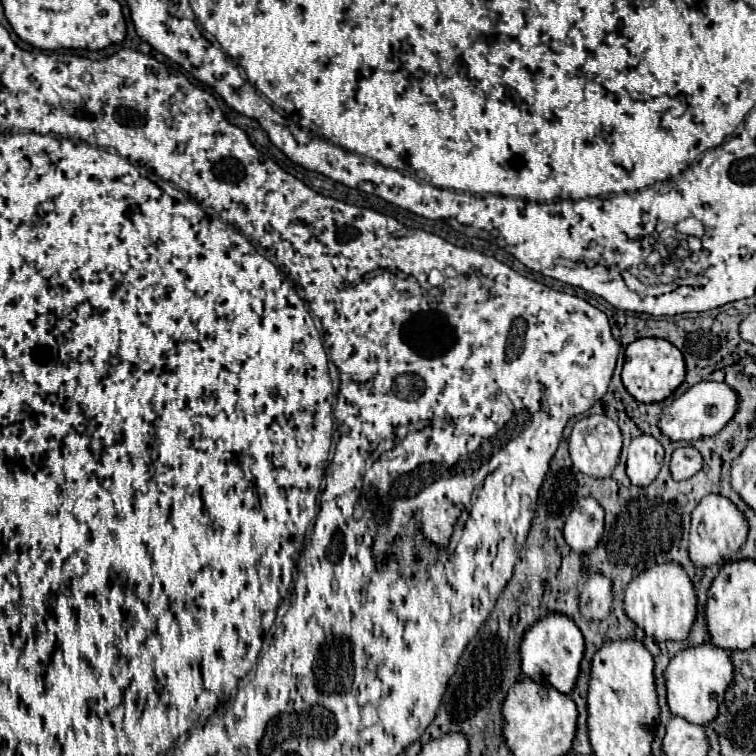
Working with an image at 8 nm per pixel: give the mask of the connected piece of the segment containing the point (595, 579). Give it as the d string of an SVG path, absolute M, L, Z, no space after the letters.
M591 574L581 586L581 614L587 620L603 620L613 606L613 582L609 576Z

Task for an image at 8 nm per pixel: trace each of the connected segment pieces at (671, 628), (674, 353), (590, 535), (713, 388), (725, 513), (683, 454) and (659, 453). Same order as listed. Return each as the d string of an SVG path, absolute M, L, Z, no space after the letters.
M667 562L653 566L631 580L625 588L625 614L657 640L685 640L697 616L697 592L681 564Z
M639 338L631 342L625 350L625 364L623 364L623 384L627 392L637 398L639 402L651 404L669 398L685 380L685 358L671 342L661 338Z
M595 498L579 500L565 522L563 536L575 552L591 552L599 544L605 526L605 512Z
M699 382L693 388L689 388L681 398L673 400L669 408L663 410L659 428L665 436L671 440L699 440L719 434L729 422L731 416L735 416L735 408L739 406L739 394L725 382Z
M709 494L705 496L699 506L693 510L691 516L691 534L689 534L689 556L697 568L723 564L729 560L747 540L747 518L745 514L725 496Z
M693 446L677 448L671 456L671 474L675 480L687 480L703 468L703 458Z
M639 436L631 442L629 446L629 456L627 456L627 476L635 486L647 486L651 484L663 464L665 450L659 440L653 436Z

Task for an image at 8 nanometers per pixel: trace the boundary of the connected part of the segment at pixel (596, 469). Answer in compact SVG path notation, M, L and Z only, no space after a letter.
M605 414L581 418L573 426L571 436L569 436L569 454L571 454L575 468L587 476L593 476L593 478L607 478L613 474L615 466L619 464L621 446L623 446L623 434L619 440L619 426Z

